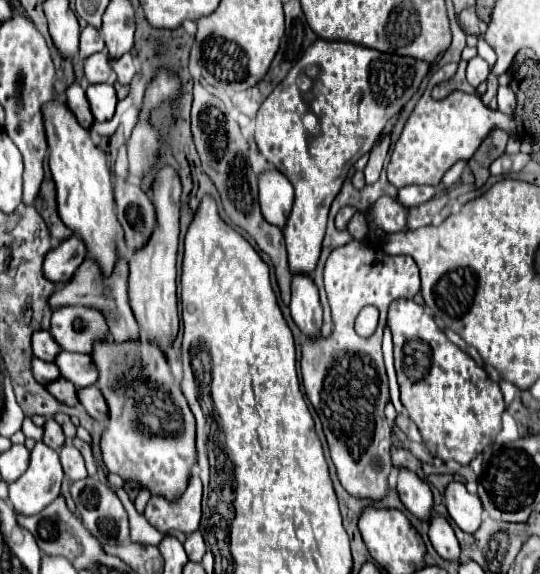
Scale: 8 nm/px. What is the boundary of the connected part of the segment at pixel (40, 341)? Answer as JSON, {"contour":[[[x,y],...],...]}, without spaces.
{"contour":[[[37,330],[31,336],[31,350],[33,350],[33,356],[37,356],[37,358],[41,358],[45,362],[53,362],[55,356],[61,352],[57,342],[45,330]]]}

